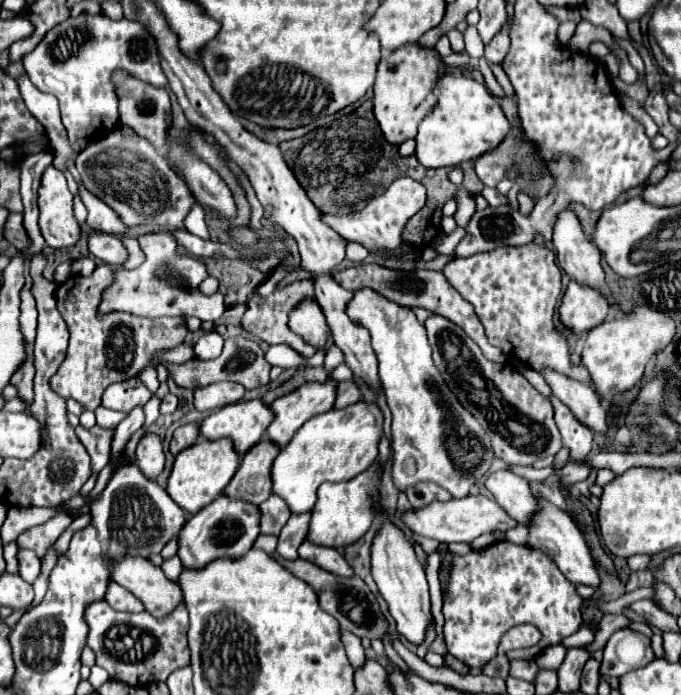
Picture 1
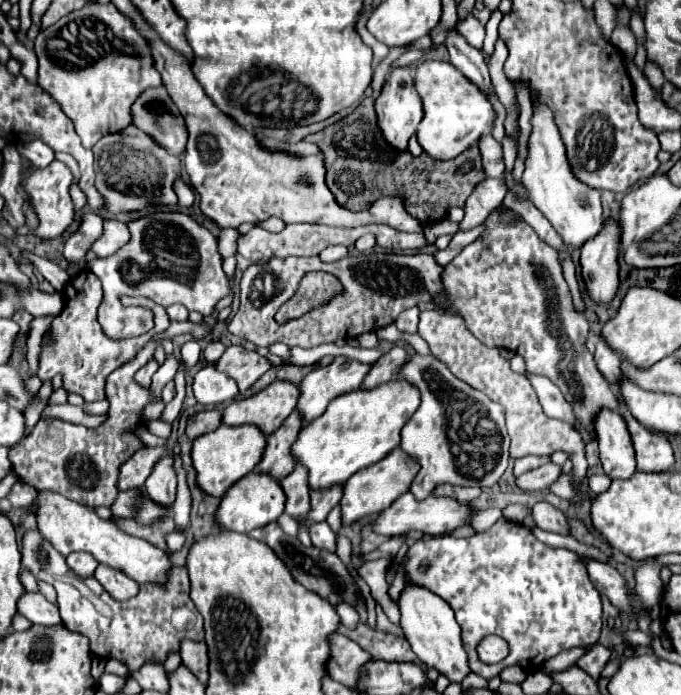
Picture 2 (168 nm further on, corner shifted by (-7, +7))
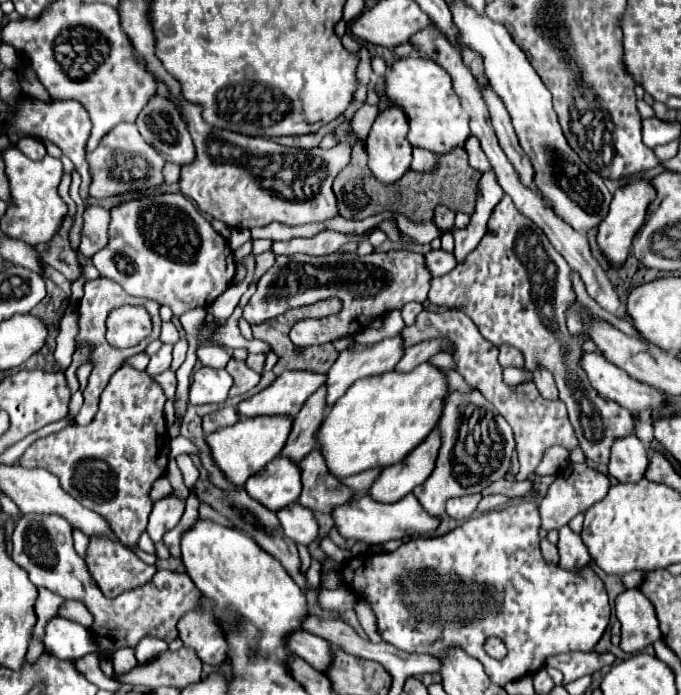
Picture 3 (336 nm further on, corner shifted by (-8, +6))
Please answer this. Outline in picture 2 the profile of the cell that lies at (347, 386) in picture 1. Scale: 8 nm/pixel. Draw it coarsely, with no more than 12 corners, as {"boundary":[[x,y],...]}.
{"boundary":[[393,346],[367,372],[361,388],[377,388],[407,362],[401,346]]}

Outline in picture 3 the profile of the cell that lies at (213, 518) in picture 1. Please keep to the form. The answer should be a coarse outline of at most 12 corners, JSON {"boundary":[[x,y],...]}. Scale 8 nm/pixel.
{"boundary":[[288,457],[246,481],[246,491],[278,511],[300,497],[300,467]]}

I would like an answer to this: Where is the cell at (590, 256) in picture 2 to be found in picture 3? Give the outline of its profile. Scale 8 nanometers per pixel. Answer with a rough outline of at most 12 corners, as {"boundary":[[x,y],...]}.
{"boundary":[[646,179],[614,193],[598,245],[614,267],[628,257],[656,189]]}

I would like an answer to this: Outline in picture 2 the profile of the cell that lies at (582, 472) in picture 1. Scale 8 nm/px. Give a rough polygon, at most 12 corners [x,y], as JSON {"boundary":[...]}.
{"boundary":[[549,462],[517,478],[517,486],[545,490],[561,476],[561,466]]}

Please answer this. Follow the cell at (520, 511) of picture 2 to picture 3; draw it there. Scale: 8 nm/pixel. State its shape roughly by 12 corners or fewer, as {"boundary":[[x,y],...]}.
{"boundary":[[586,463],[560,469],[540,501],[546,531],[606,497],[610,477]]}

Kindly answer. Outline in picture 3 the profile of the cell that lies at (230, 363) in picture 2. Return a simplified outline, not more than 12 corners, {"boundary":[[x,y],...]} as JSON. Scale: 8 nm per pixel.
{"boundary":[[230,359],[230,397],[256,387],[260,375],[244,361]]}

